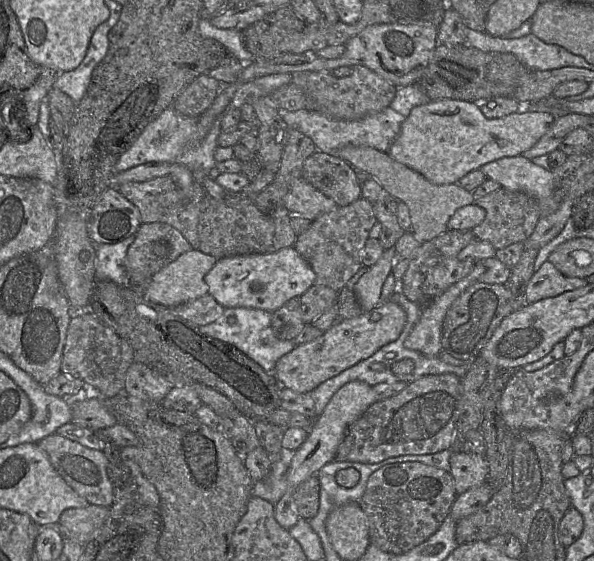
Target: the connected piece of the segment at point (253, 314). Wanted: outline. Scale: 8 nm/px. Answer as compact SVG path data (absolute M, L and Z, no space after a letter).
M225 308L223 315L215 322L198 326L209 337L228 343L259 364L267 373L273 373L277 361L297 345L293 340L279 340L271 329L272 313L251 308Z

